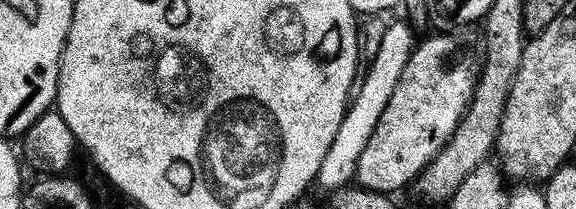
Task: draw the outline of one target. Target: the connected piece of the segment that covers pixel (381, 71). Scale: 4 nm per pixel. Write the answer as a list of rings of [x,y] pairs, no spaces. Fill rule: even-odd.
[[[400,19],[384,29],[380,42],[376,45],[376,54],[368,65],[368,74],[355,86],[351,94],[348,108],[334,137],[334,143],[326,153],[326,158],[319,168],[317,184],[333,191],[346,187],[356,174],[356,164],[364,147],[378,127],[378,119],[382,119],[382,111],[386,111],[386,103],[390,103],[390,95],[394,95],[394,87],[398,87],[398,79],[402,79],[402,71],[410,59],[414,48],[414,32],[407,20]],[[361,84],[361,85],[360,85]]]

